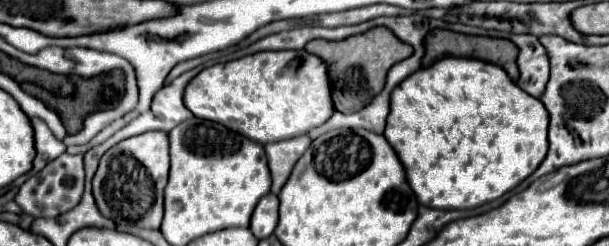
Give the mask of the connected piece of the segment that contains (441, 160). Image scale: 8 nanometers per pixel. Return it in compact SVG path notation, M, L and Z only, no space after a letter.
M449 56L449 58L437 60L429 68L417 70L415 74L405 78L391 92L391 112L387 116L385 138L391 142L391 146L395 148L397 156L399 156L399 160L403 162L409 186L415 192L419 204L429 206L429 208L437 208L437 210L469 210L469 208L477 208L477 206L481 206L485 202L497 200L503 194L511 192L513 188L517 188L527 176L531 176L539 168L539 164L543 162L543 158L547 154L547 126L549 126L549 112L545 110L543 102L539 98L529 96L515 82L511 82L511 78L507 76L507 72L503 68L499 68L497 64L491 64L491 62L477 60L477 58L453 58L453 56Z

